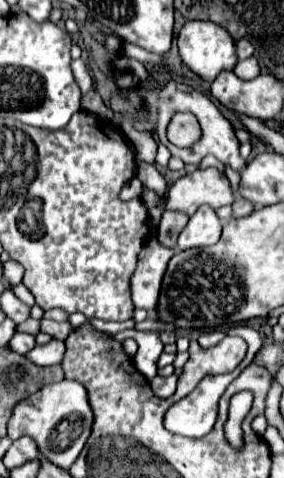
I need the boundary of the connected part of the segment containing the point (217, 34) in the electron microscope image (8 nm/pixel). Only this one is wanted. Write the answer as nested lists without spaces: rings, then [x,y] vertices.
[[[189,21],[183,25],[179,33],[179,55],[183,63],[207,83],[213,83],[221,71],[233,71],[237,65],[235,43],[231,35],[223,27],[209,21]]]

